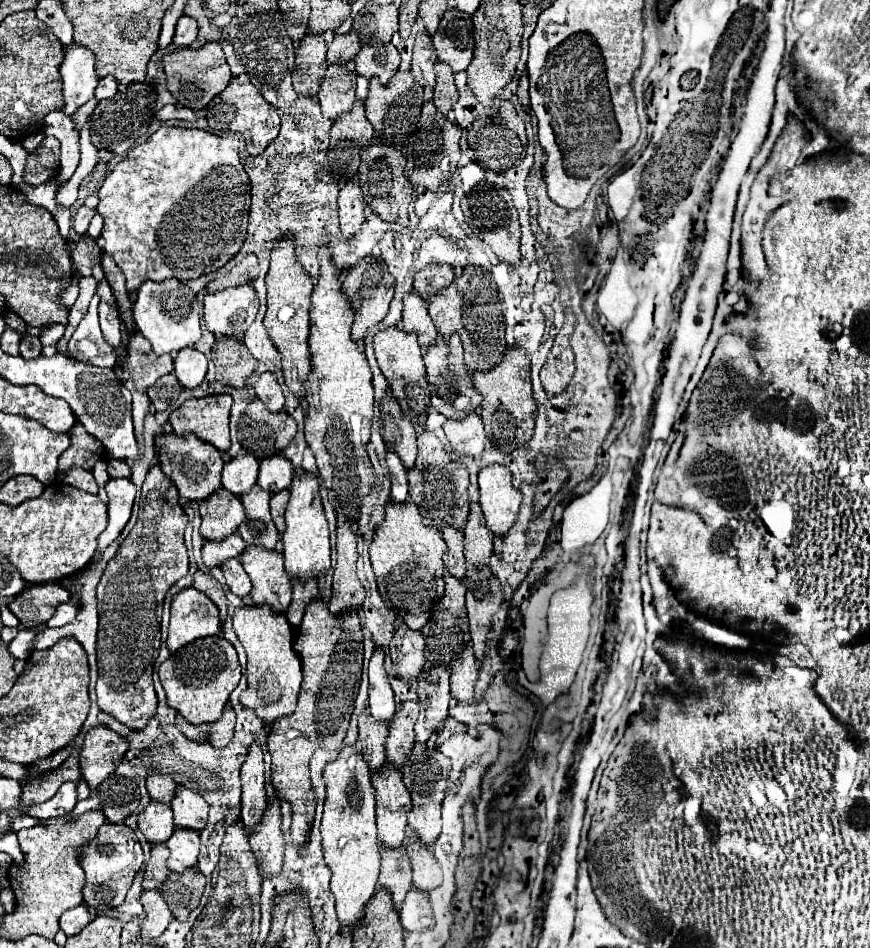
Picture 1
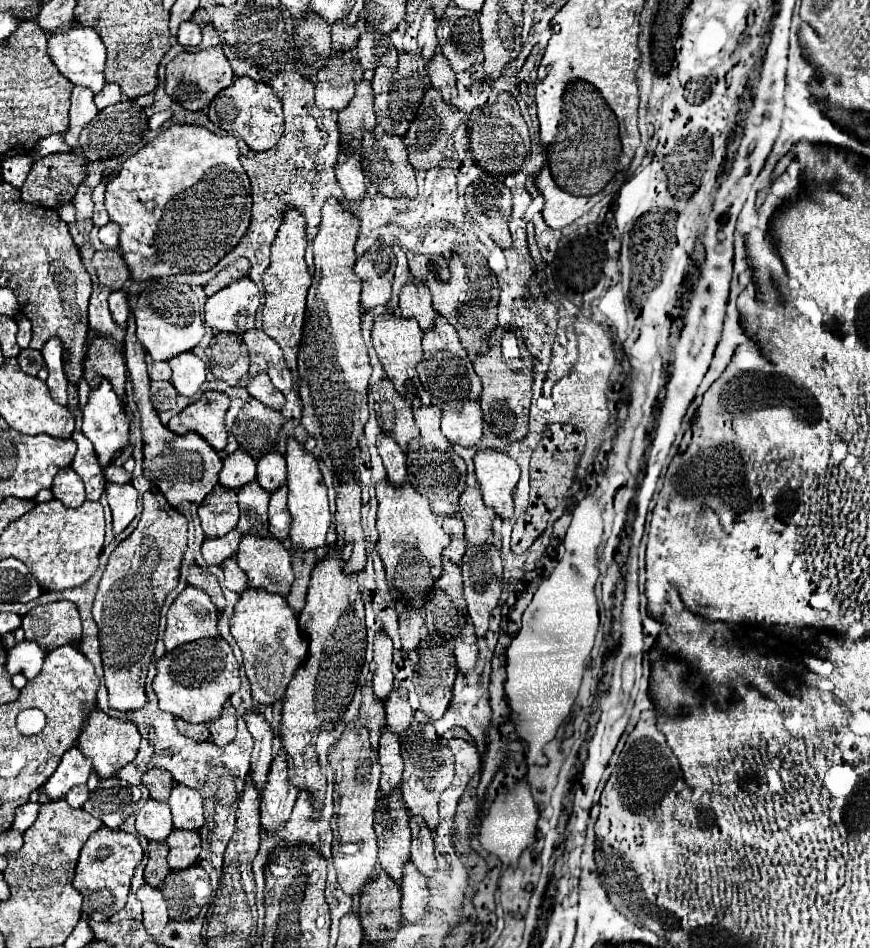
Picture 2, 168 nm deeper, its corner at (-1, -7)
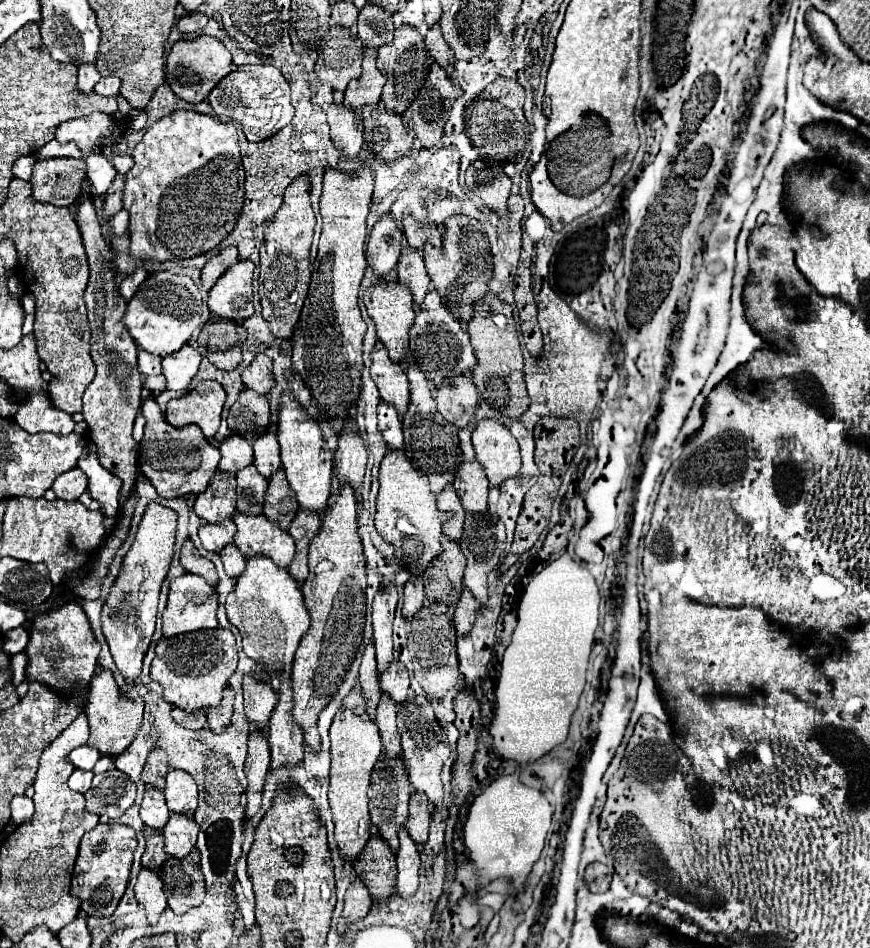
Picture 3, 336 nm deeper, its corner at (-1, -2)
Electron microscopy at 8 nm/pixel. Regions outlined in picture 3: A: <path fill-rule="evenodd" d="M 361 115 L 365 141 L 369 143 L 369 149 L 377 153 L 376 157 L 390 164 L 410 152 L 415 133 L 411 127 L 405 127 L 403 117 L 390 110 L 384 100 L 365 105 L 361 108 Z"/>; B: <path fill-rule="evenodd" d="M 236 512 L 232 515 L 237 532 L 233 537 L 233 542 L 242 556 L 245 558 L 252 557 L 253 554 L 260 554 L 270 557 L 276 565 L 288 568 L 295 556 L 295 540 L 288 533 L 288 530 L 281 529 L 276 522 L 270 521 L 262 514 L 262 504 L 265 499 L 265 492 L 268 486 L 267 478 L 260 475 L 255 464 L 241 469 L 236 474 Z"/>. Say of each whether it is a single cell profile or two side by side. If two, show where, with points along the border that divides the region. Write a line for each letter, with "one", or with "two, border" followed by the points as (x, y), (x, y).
A: one
B: two, border (236, 511), (249, 514), (261, 514)

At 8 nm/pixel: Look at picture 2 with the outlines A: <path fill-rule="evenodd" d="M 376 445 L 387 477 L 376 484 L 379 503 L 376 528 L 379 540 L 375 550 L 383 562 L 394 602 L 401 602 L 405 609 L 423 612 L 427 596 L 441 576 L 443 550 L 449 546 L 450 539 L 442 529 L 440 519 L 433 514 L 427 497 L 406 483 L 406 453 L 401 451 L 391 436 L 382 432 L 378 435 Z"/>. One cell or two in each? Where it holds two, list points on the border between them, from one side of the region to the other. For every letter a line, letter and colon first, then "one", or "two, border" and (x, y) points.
A: two, border (387, 478), (389, 482), (398, 488), (405, 483)

